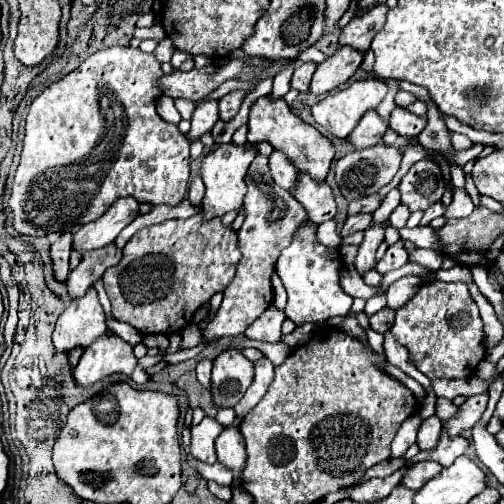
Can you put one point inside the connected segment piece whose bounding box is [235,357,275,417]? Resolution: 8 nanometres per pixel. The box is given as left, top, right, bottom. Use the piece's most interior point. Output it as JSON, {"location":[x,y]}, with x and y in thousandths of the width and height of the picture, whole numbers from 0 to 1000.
{"location":[524,732]}

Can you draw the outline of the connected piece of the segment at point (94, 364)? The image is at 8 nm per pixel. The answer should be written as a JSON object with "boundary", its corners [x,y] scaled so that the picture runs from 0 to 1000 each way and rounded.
{"boundary":[[[208,661],[167,694],[161,716],[149,728],[149,752],[157,764],[177,768],[220,740],[260,744],[272,728],[264,685],[248,681],[228,661]]]}

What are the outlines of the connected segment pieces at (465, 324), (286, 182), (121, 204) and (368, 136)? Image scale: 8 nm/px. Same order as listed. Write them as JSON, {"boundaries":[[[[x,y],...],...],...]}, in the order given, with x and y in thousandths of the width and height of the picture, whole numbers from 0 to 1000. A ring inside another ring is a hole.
{"boundaries":[[[[843,562],[835,573],[788,613],[776,649],[784,677],[812,692],[831,736],[851,752],[923,752],[942,744],[946,724],[962,712],[958,641],[950,609],[923,562]]],[[[542,300],[542,308],[534,312],[534,335],[538,335],[538,347],[542,347],[546,363],[558,367],[562,375],[581,379],[589,371],[593,339],[577,327],[577,319],[562,304]]],[[[264,391],[232,395],[192,438],[177,446],[149,450],[145,462],[145,494],[169,502],[181,494],[208,490],[228,478],[228,470],[276,427],[276,399]]],[[[740,216],[740,220],[724,224],[724,232],[716,232],[716,240],[708,244],[708,252],[700,256],[700,264],[688,276],[708,296],[728,296],[748,284],[760,284],[760,268],[768,256],[772,256],[772,244]]]]}

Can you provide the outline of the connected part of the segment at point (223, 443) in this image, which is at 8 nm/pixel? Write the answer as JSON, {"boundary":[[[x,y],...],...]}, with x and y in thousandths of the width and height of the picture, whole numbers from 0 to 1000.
{"boundary":[[[446,847],[442,859],[427,871],[427,891],[435,903],[435,919],[442,919],[462,938],[462,962],[478,962],[478,938],[490,915],[486,875],[470,847]]]}

